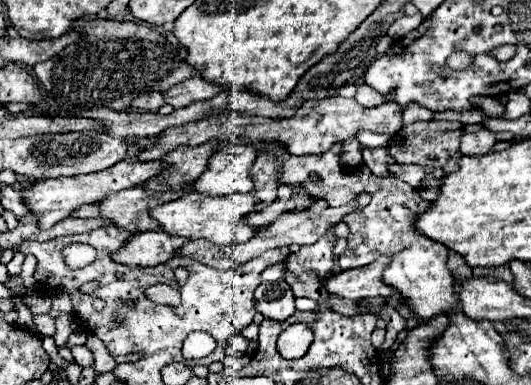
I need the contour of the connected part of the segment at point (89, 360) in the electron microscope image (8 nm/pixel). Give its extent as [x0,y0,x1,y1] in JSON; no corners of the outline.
[70,346,94,368]

